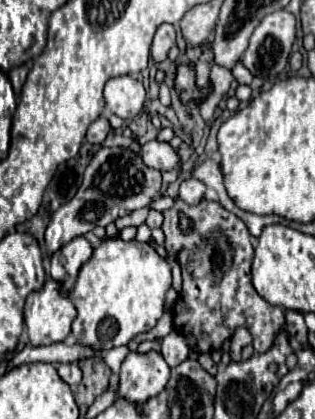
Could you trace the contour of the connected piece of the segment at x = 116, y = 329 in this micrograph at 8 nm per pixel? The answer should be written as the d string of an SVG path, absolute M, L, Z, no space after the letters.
M120 237L104 239L78 271L78 279L70 291L70 299L78 311L72 323L72 335L80 345L98 351L126 345L138 333L150 331L158 323L170 285L170 263L150 243L136 239L122 241Z

